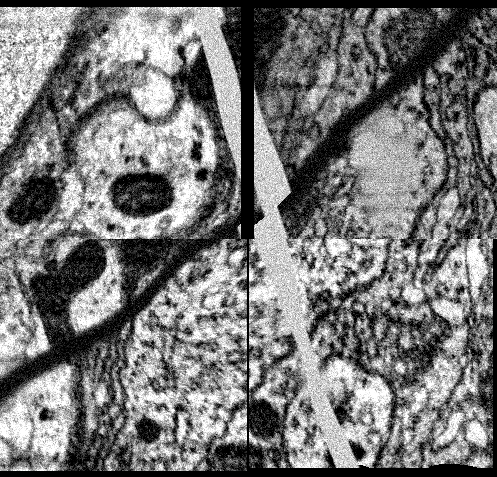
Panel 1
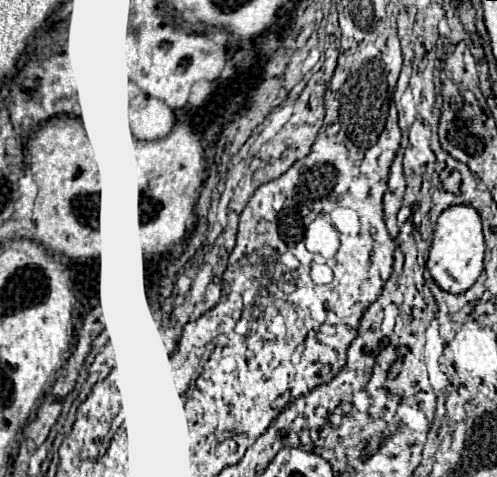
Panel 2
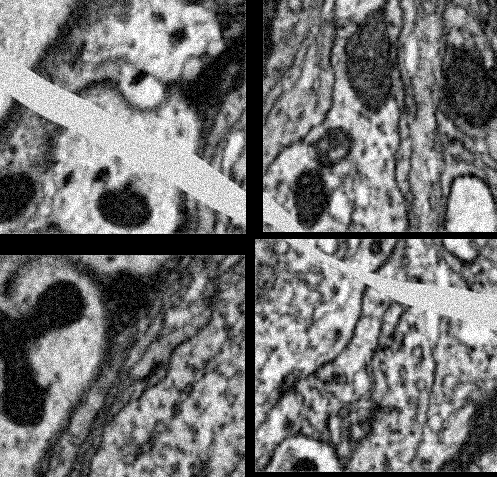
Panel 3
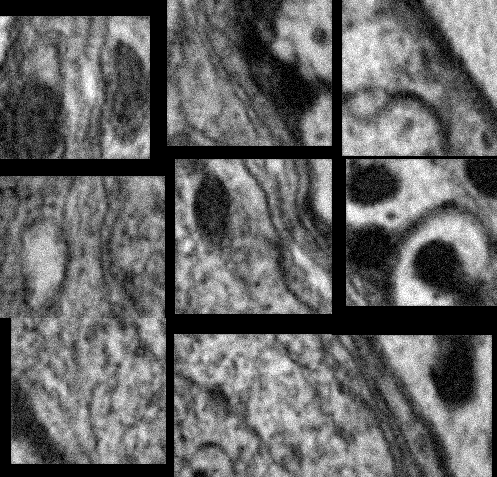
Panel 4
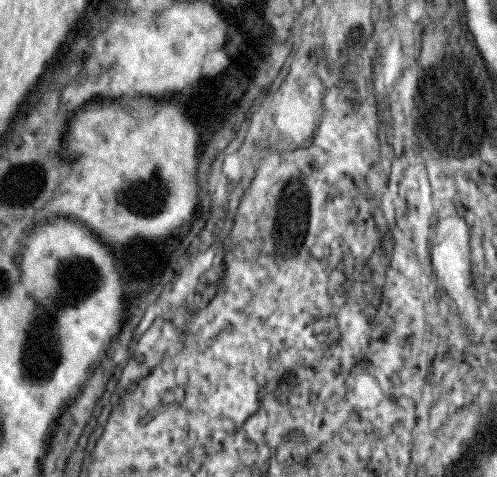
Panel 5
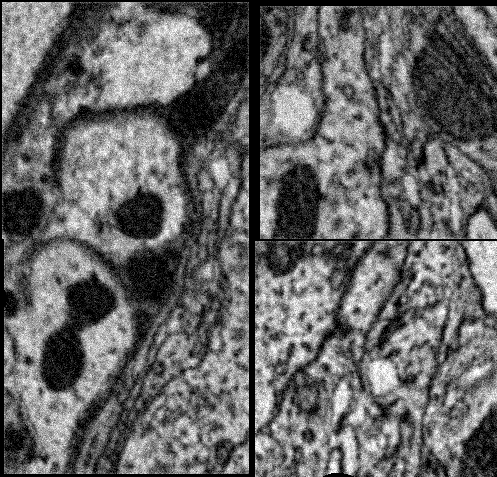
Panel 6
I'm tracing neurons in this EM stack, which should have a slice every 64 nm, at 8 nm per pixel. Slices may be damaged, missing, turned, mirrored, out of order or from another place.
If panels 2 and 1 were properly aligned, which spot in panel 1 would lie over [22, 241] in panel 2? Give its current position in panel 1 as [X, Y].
[73, 233]

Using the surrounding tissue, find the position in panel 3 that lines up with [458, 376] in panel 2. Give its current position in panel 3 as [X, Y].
[459, 357]

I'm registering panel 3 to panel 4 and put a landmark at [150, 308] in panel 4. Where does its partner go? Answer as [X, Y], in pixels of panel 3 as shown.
[350, 288]

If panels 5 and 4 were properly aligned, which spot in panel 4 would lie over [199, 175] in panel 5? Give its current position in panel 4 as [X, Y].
[305, 171]

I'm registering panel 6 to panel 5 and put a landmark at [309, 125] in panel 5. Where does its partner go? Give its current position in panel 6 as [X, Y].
[310, 116]

